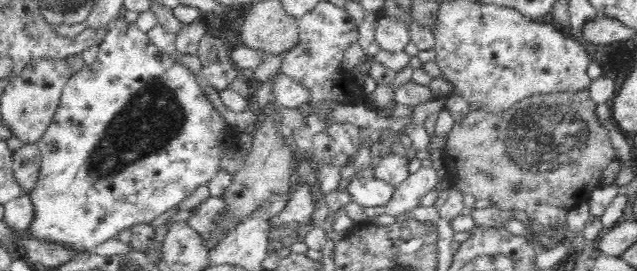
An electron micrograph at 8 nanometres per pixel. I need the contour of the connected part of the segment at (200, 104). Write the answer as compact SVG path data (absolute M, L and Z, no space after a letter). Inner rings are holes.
M117 16L105 27L107 34L103 42L98 44L98 55L93 64L83 67L77 74L72 75L62 91L60 104L45 134L35 143L40 150L40 173L35 188L27 194L34 206L35 218L29 226L29 231L36 238L50 239L65 246L75 246L81 252L94 252L94 248L107 240L114 238L123 228L134 224L151 223L161 214L175 208L179 202L185 200L199 186L215 176L219 168L222 151L219 148L236 147L237 136L230 134L231 125L227 125L225 118L215 110L213 103L207 99L195 74L183 63L175 61L171 55L164 53L159 47L154 46L145 31L140 30L134 17Z

